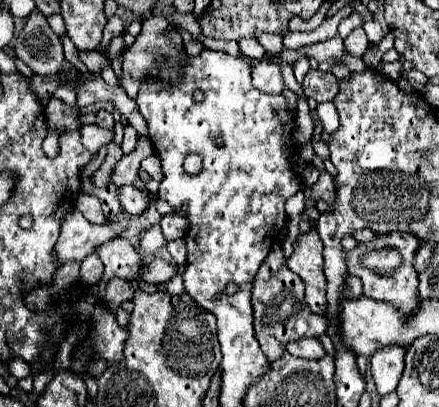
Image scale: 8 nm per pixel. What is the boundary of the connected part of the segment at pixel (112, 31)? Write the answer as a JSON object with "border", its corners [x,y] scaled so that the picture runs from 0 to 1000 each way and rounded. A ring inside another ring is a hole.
{"border":[[[255,39],[237,69],[237,93],[232,108],[241,113],[260,88],[278,88],[282,84],[282,54],[273,49],[273,39]]]}

